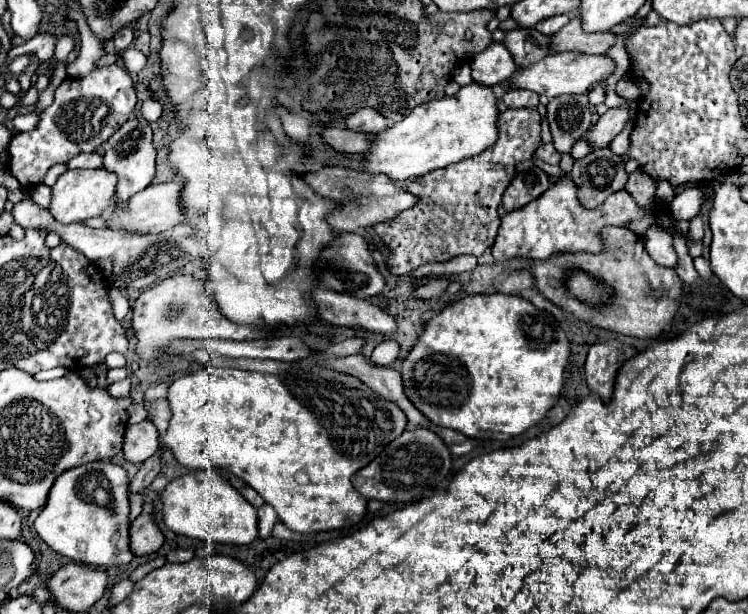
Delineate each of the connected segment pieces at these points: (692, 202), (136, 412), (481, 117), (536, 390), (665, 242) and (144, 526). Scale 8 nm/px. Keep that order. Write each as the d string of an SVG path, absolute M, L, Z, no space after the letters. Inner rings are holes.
M689 186L685 190L681 190L673 202L669 204L671 208L671 216L675 220L691 220L699 214L701 206L713 198L713 192L707 192L703 188L697 188L697 186Z
M133 402L133 404L127 408L127 412L129 412L129 424L143 422L143 420L147 418L147 410L143 408L141 402Z
M481 84L461 86L457 94L431 100L413 108L401 122L373 136L369 150L361 154L363 172L385 174L393 182L405 182L431 170L445 168L463 158L481 154L497 140L497 98L493 88Z
M491 292L453 302L431 318L403 360L401 378L405 396L431 424L457 430L467 438L509 440L537 424L559 400L567 360L569 340L549 312L537 310L519 296Z
M653 224L643 234L643 244L645 244L645 250L649 252L649 256L659 266L675 266L677 264L677 254L675 254L675 248L673 248L673 238L659 224Z
M141 514L131 522L131 550L135 556L157 552L165 542L153 514Z

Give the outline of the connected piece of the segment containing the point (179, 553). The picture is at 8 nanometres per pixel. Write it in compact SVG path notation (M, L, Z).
M171 550L165 558L167 562L189 562L195 556L193 550Z

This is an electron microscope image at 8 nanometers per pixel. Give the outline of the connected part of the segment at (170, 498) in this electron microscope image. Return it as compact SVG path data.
M195 470L175 478L159 494L163 520L175 532L207 543L251 544L257 538L255 508L215 470Z

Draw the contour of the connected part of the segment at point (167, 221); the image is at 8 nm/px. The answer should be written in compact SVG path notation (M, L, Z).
M173 178L163 184L151 184L145 190L137 192L129 200L129 210L113 210L111 220L107 222L109 228L121 228L121 230L133 230L133 232L149 232L149 234L161 234L169 228L175 228L177 224L187 222L185 210L181 208L181 180Z

